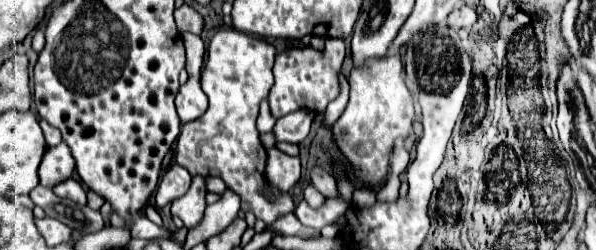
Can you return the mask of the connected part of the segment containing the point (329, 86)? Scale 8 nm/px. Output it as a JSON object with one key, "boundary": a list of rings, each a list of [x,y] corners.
{"boundary":[[[327,40],[325,50],[317,52],[313,48],[291,48],[275,58],[273,76],[275,84],[269,94],[271,114],[281,118],[285,114],[297,110],[311,110],[311,112],[325,112],[327,104],[339,96],[339,82],[337,72],[341,70],[345,58],[345,44],[343,40]]]}

